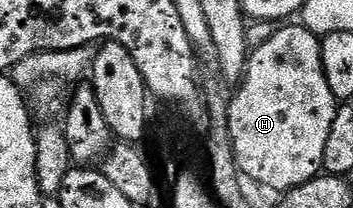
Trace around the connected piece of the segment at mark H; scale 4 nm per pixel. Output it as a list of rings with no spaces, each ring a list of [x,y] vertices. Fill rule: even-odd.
[[[302,24],[286,26],[250,51],[247,69],[237,86],[239,91],[230,95],[228,108],[232,150],[240,175],[278,192],[292,190],[320,177],[325,140],[329,140],[329,128],[333,128],[337,109],[337,100],[333,92],[329,92],[329,80],[325,80],[325,68],[321,64],[320,35],[309,32]]]

